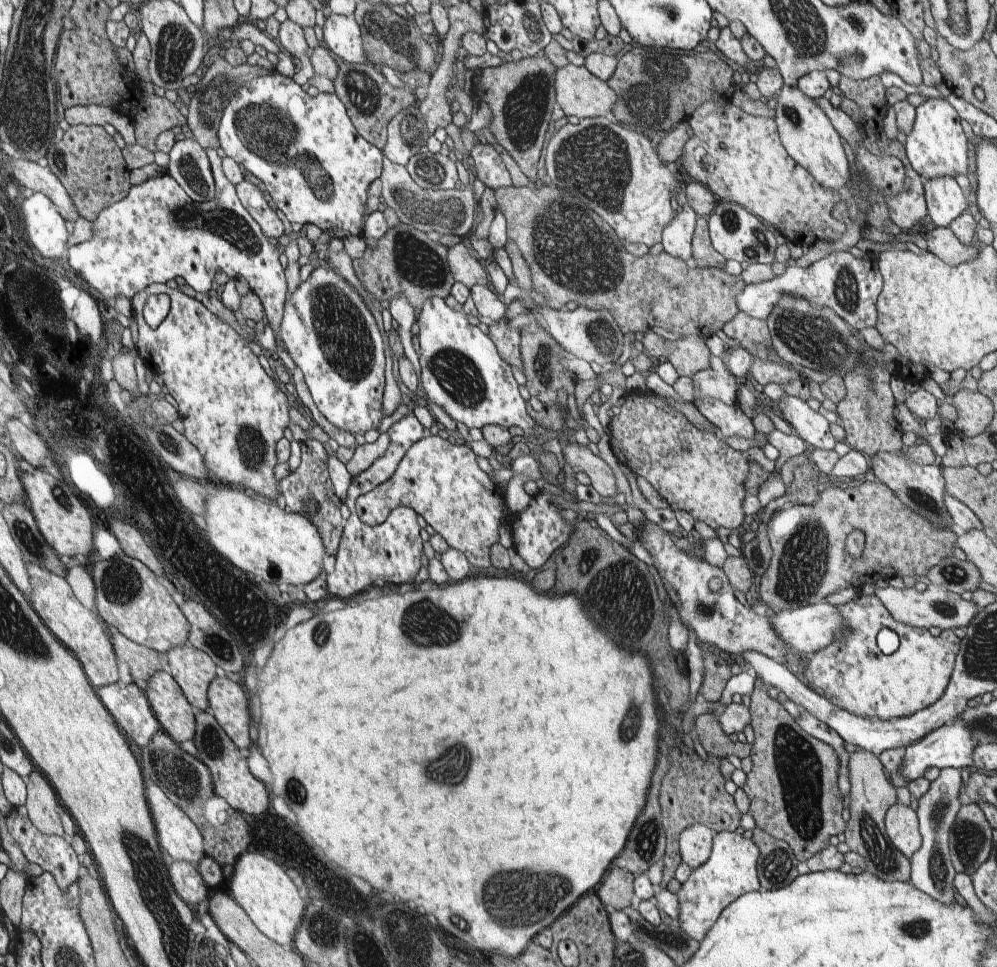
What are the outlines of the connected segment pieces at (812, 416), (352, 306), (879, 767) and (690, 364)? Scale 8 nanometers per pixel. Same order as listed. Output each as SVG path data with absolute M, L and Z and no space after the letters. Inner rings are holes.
M790 395L779 399L780 412L792 430L815 449L832 450L837 440L830 431L830 417L814 411L806 401Z
M315 268L308 279L290 295L290 300L285 302L281 328L276 331L268 325L262 334L257 334L254 338L262 349L273 352L277 349L278 339L285 344L285 349L302 371L316 406L331 423L353 435L364 434L372 428L377 430L382 420L384 362L386 362L384 340L364 300L338 270Z
M857 747L849 758L850 820L845 828L846 844L865 860L864 870L885 881L911 880L911 862L890 840L885 827L886 811L897 803L895 786L886 777L887 771L879 755Z
M653 330L646 332L642 344L648 355L655 361L661 356L669 360L679 376L692 378L710 366L710 352L702 337L687 335L672 341L654 333Z

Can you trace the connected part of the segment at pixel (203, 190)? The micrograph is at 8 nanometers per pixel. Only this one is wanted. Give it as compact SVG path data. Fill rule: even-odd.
M192 139L176 141L169 152L170 162L167 173L171 174L184 188L186 194L190 195L196 202L212 201L215 197L215 180L210 161L206 151Z

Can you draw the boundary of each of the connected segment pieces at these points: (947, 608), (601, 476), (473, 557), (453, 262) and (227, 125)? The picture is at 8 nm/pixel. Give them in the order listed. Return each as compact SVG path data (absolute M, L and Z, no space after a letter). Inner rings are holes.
M928 583L923 592L919 592L914 587L897 589L889 585L882 589L877 586L875 595L882 601L894 620L921 629L932 628L932 626L938 626L942 630L964 628L970 624L971 618L974 618L980 609L972 601L965 601L959 594L934 583Z
M574 441L567 445L565 453L562 449L559 456L562 462L570 464L575 473L585 472L598 494L614 497L618 493L614 472L603 459L595 455L587 446Z
M436 433L423 438L413 444L409 452L402 457L401 464L398 465L390 480L357 498L356 508L362 521L372 526L382 523L385 515L398 506L410 507L420 514L427 524L430 524L446 540L449 548L463 552L472 566L478 566L478 568L490 566L490 548L492 544L498 542L498 528L500 524L503 524L504 492L496 484L492 484L487 473L484 474L478 468L476 456L468 448L468 444L452 444L448 439L444 440Z
M462 243L453 245L448 250L449 266L455 274L456 282L465 284L469 289L474 285L488 285L488 276L480 262L470 254Z
M276 72L271 75L255 76L251 82L238 89L226 106L217 135L220 147L226 156L234 158L248 172L258 176L266 184L268 194L286 214L290 224L316 224L327 232L330 238L364 236L366 223L366 200L368 186L380 178L382 152L368 142L357 130L345 103L336 93L319 93L317 96L306 94L298 84L297 78L282 76ZM256 130L256 156L252 148L252 138Z

